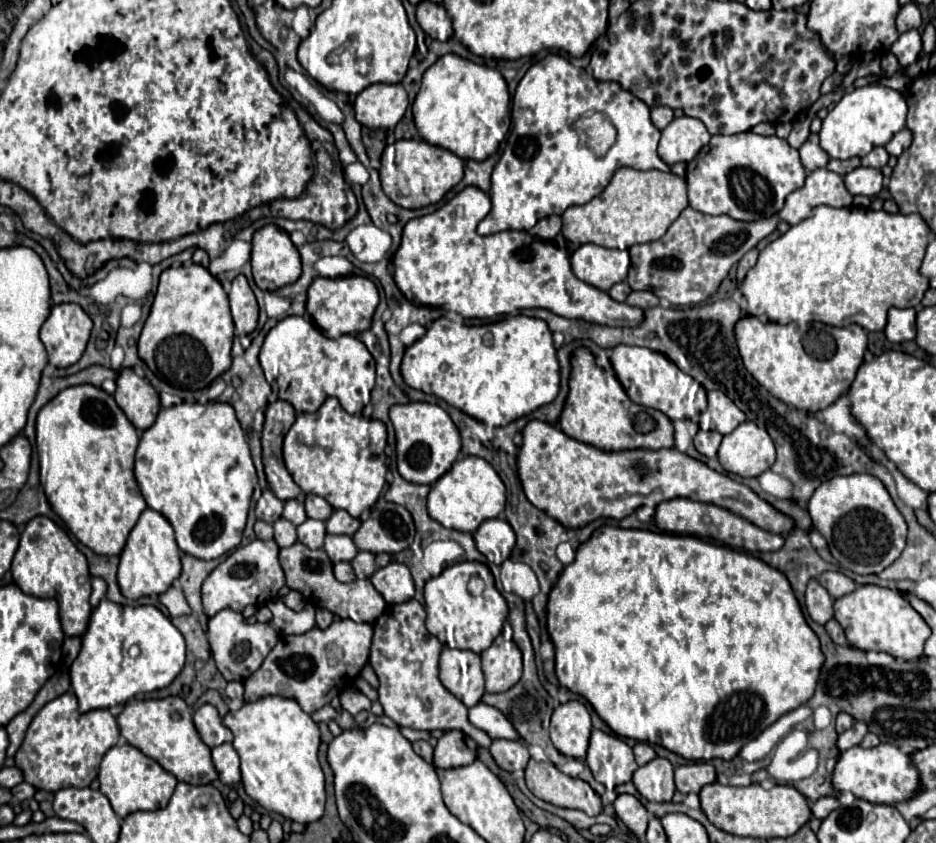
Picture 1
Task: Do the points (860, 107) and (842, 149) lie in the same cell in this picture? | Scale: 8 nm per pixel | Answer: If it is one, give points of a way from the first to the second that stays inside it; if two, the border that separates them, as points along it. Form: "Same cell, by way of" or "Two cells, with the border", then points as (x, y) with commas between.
Same cell, by way of (845, 128)

